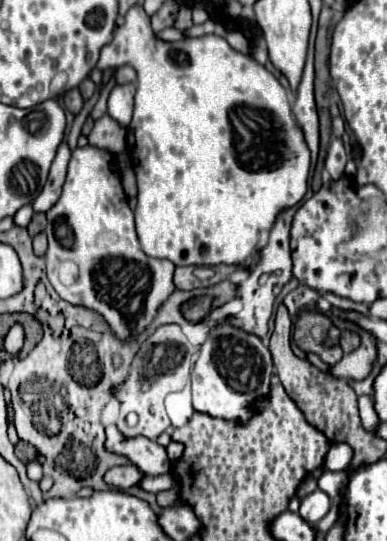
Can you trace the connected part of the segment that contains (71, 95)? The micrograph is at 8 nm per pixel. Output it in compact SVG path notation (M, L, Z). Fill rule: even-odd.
M74 87L74 91L66 91L66 95L62 95L62 101L74 115L82 109L82 103L84 103L80 97L80 91L76 87Z

